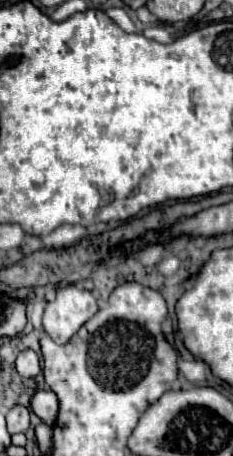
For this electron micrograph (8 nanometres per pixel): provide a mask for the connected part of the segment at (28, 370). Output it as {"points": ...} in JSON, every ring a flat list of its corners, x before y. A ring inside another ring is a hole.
{"points":[[27,348,27,350,23,350,19,356,17,356,17,372,21,374,21,376,25,376,25,378,33,378,33,376,37,376,39,372,41,372,41,366,39,366,39,356,31,350,31,348]]}

